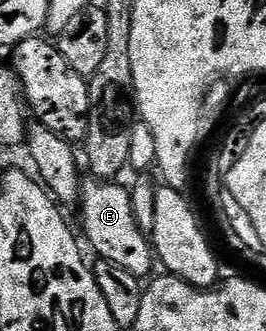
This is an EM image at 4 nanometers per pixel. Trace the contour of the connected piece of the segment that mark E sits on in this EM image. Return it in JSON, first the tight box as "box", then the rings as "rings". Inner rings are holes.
{"box":[81,179,157,279],"rings":[[[87,179],[81,185],[81,206],[83,205],[83,233],[89,244],[95,248],[95,257],[117,263],[125,267],[129,275],[140,279],[152,276],[151,268],[156,268],[157,258],[148,234],[141,231],[133,211],[131,189],[128,186],[115,185],[114,180],[100,181]],[[151,273],[151,274],[150,274]],[[148,276],[148,277],[147,277]]]}

